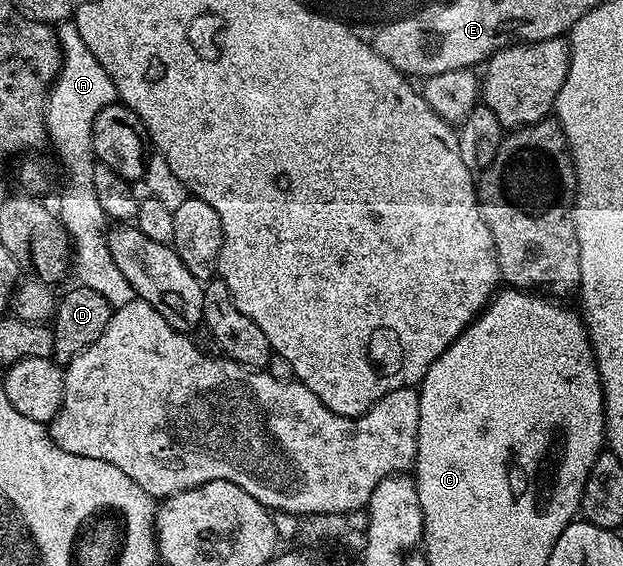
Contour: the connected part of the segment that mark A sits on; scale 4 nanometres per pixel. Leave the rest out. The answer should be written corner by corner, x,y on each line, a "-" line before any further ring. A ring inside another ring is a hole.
72,20
59,21
56,33
62,49
62,67
58,79
50,87
50,96
46,99
46,132
49,141
54,141
54,146
62,157
66,182
70,185
59,196
56,213
73,244
74,262
76,266
78,264
77,281
92,288
92,292
100,292
100,296
104,296
110,306
117,308
133,302
135,292
109,251
108,219
104,208
100,208
96,188
84,184
84,180
89,180
92,176
92,124
100,111
115,105
118,93
108,72
104,72
100,60
96,60
88,44
80,40
80,32

